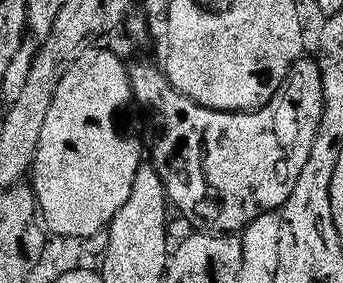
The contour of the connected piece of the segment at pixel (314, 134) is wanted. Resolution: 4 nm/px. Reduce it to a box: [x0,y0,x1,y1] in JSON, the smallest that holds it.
[164,63,326,229]

